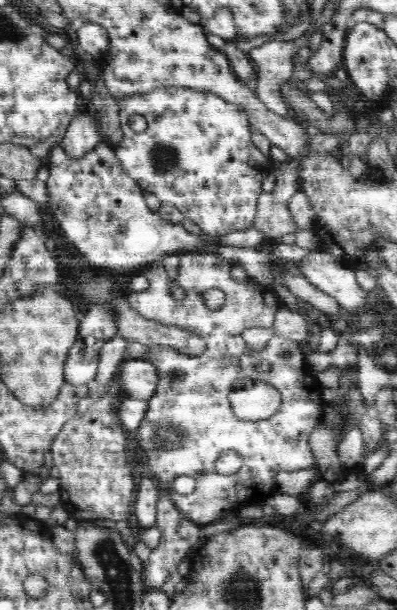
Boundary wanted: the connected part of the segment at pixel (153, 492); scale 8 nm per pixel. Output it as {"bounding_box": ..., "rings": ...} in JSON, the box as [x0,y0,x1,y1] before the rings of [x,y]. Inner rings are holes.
{"bounding_box":[135,478,160,530],"rings":[[[150,478],[137,481],[137,498],[135,498],[135,516],[139,528],[148,530],[156,526],[156,504],[160,495],[158,486]]]}

